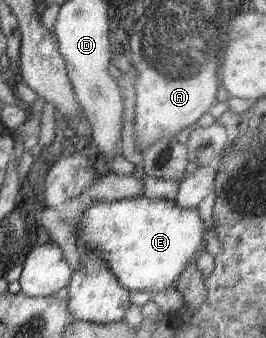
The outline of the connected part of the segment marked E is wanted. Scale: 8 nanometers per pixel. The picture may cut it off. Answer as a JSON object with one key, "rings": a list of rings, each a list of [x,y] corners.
{"rings":[[[137,196],[114,202],[97,202],[85,209],[80,218],[72,218],[71,223],[73,236],[83,243],[83,252],[97,252],[107,261],[107,268],[117,282],[131,293],[148,292],[154,296],[165,288],[173,287],[185,266],[206,252],[205,224],[198,210],[179,208],[174,200]]]}

